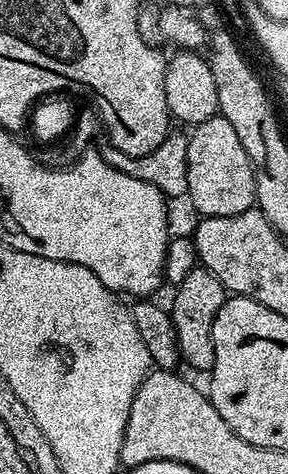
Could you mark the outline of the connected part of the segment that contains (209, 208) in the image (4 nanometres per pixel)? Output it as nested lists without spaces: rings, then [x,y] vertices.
[[[216,113],[205,121],[194,124],[187,135],[187,168],[189,169],[189,185],[186,198],[191,199],[199,217],[233,217],[237,213],[245,213],[255,207],[255,182],[253,181],[253,164],[249,161],[249,153],[241,146],[241,140],[225,117]]]

